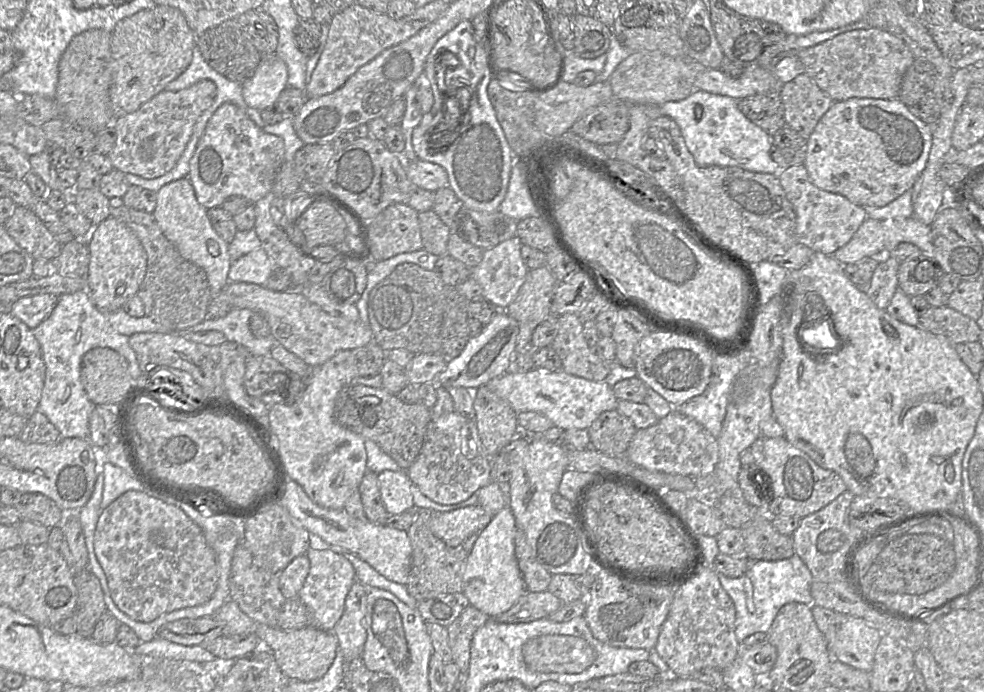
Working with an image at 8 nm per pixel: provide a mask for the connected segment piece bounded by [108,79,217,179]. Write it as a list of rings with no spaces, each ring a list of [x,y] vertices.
[[[203,79],[179,91],[163,90],[137,111],[116,117],[116,144],[108,155],[114,169],[146,179],[158,178],[171,171],[183,154],[201,114],[213,103],[216,84]]]

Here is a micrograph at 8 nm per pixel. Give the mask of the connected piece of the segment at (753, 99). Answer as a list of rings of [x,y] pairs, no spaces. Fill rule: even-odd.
[[[778,93],[758,94],[738,101],[740,111],[770,136],[785,126],[784,105]]]

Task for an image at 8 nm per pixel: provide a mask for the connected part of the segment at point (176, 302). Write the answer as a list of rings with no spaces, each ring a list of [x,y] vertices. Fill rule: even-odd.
[[[125,205],[111,209],[111,215],[124,222],[137,235],[147,253],[147,271],[137,295],[145,306],[146,316],[165,326],[169,332],[180,332],[207,319],[208,306],[212,300],[212,290],[205,270],[186,260],[160,229],[153,213],[139,211]]]

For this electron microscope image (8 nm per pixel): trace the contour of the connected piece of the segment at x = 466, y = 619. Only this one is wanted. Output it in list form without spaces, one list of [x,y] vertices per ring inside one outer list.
[[[469,605],[448,627],[448,644],[452,651],[453,661],[462,675],[466,674],[470,665],[470,647],[474,633],[483,626],[490,617]]]

